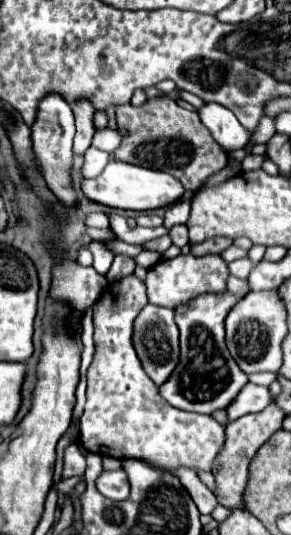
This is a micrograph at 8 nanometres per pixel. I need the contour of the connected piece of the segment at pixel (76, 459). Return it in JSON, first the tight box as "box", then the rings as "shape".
{"box":[62,446,86,478],"shape":[[[68,446],[66,448],[66,454],[64,454],[64,476],[62,478],[72,478],[72,476],[80,476],[84,474],[84,468],[86,468],[86,462],[84,462],[84,456],[80,454],[78,446]]]}

